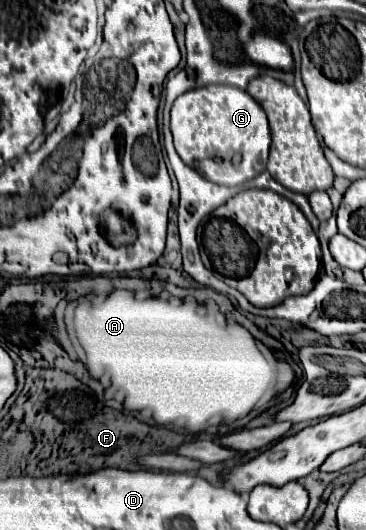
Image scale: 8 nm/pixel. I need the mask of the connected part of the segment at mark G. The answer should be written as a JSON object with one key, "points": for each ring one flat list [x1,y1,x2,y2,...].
{"points":[[208,85,182,93,172,105,174,147,184,163,204,179,220,185,242,185,266,169,270,152,270,127,264,109,242,89]]}

